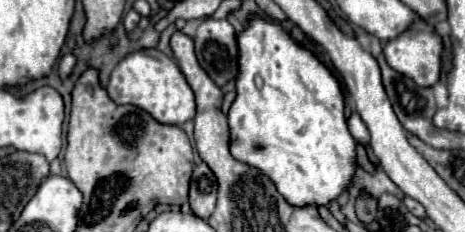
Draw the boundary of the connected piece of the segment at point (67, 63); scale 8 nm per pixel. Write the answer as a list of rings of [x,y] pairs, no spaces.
[[[65,54],[61,56],[58,61],[57,67],[61,78],[66,78],[72,71],[76,64],[76,57],[71,54]]]

